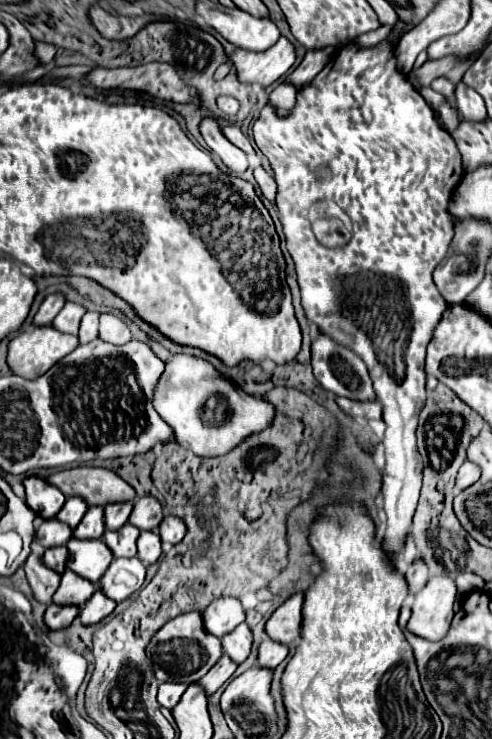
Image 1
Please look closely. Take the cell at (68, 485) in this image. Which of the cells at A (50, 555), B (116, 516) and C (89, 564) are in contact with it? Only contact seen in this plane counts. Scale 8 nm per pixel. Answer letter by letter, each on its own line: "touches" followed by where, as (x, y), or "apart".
A: apart
B: touches (119, 501)
C: apart

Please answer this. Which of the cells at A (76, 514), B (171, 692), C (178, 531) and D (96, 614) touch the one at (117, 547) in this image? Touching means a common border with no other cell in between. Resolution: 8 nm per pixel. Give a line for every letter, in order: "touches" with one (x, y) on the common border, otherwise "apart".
A: apart
B: apart
C: apart
D: apart

